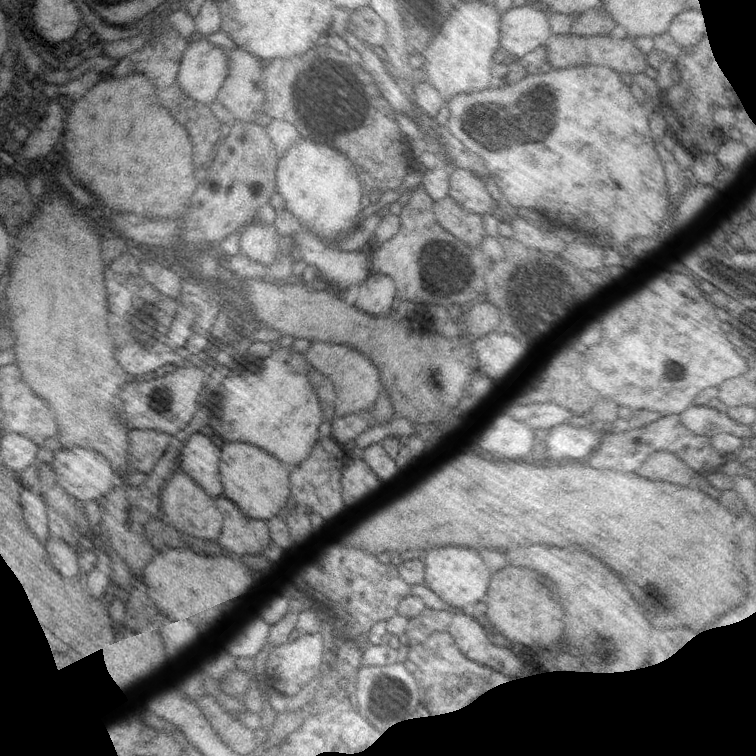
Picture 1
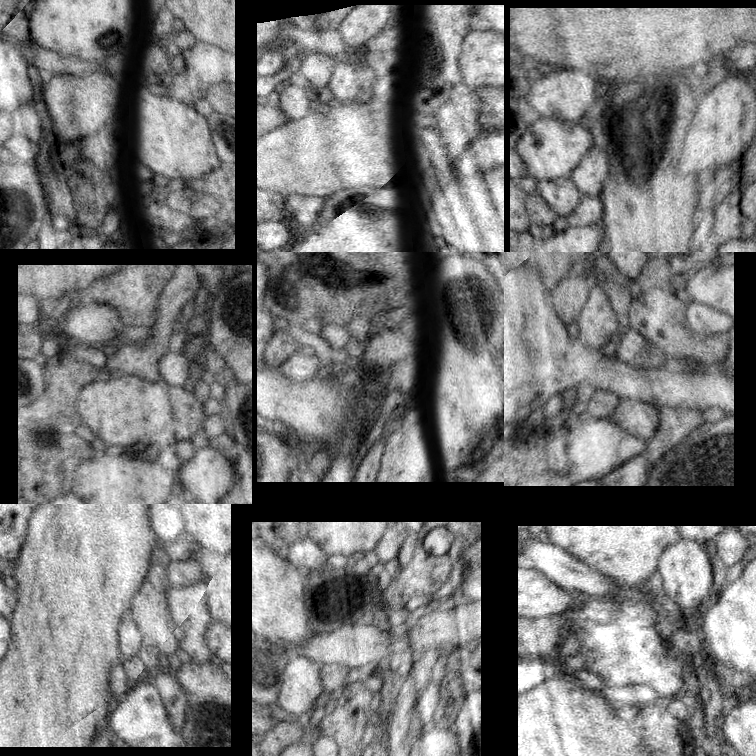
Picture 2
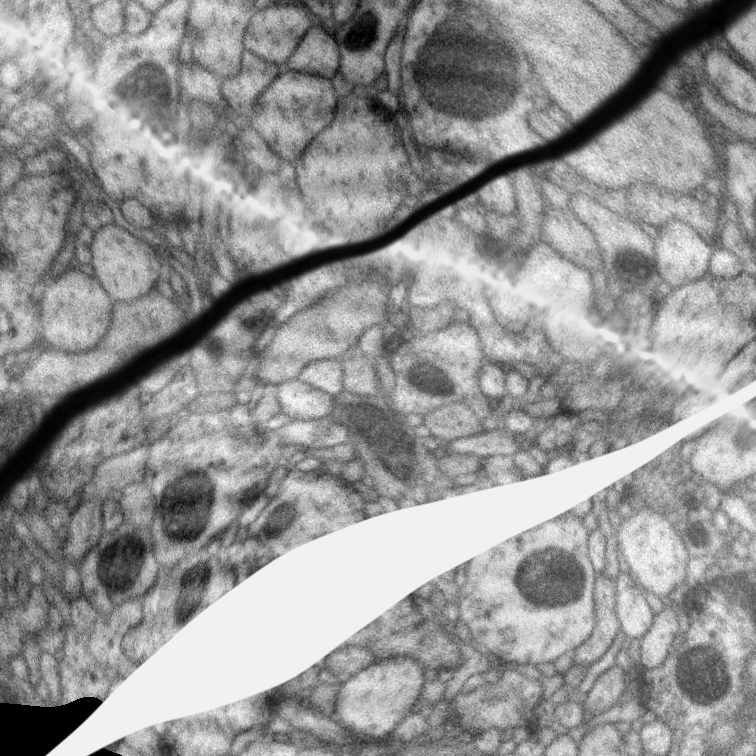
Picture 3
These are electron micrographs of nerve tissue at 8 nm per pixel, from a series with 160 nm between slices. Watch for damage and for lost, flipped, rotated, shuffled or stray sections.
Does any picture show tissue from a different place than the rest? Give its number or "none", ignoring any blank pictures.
none

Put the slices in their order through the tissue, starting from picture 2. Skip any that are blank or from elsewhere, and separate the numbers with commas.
2, 1, 3

